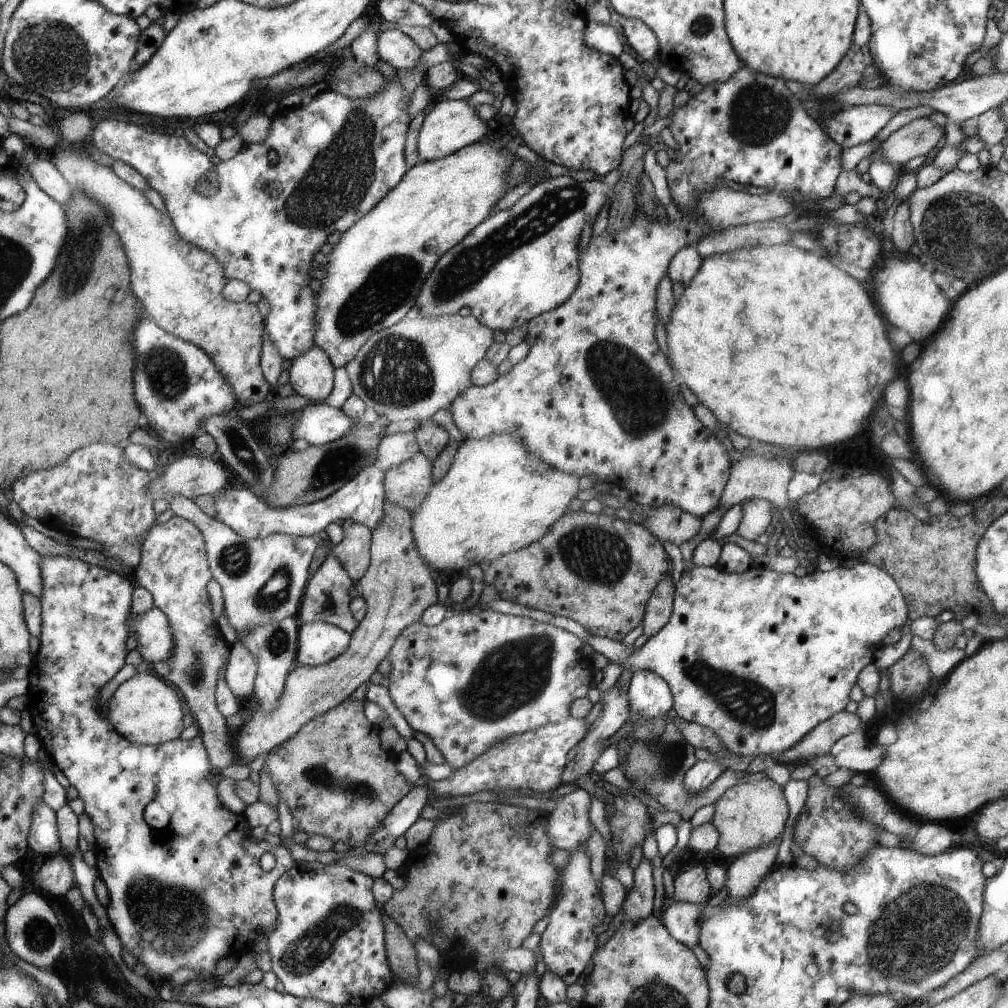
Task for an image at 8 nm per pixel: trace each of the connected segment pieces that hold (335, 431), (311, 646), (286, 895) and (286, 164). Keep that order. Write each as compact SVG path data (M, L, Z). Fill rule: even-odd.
M324 403L306 404L295 414L297 423L293 438L305 444L321 445L344 437L358 420L354 421L342 409Z
M326 621L304 623L299 628L296 664L315 667L340 656L352 642L352 634Z
M298 861L277 880L273 892L279 912L277 929L267 939L271 970L289 995L333 1005L365 1004L386 992L394 982L385 944L385 914L373 895L374 878L350 868L344 861L322 864Z
M388 82L373 95L365 99L355 99L354 97L347 97L335 90L326 89L326 92L318 93L315 97L308 98L300 106L290 107L288 109L279 109L276 114L271 117L270 134L266 137L263 143L245 143L240 149L240 152L230 160L223 160L218 166L213 166L210 158L206 153L200 152L194 145L191 145L186 138L176 137L175 135L158 134L149 132L136 124L129 124L121 122L120 120L105 120L101 122L93 136L90 144L94 144L97 148L106 154L112 156L116 161L124 161L126 164L133 166L149 184L150 188L156 190L161 194L161 198L166 206L165 212L172 217L173 223L177 227L178 234L189 243L199 246L218 259L218 262L224 268L224 274L230 279L238 279L246 281L246 284L252 290L259 290L264 298L269 300L271 304L271 312L266 318L266 330L272 342L276 345L278 352L284 359L294 360L300 355L304 355L316 344L316 316L317 316L317 298L316 294L312 292L312 288L308 288L312 283L312 278L308 278L310 274L310 264L314 254L320 250L320 246L326 242L326 238L339 230L346 232L353 224L362 218L367 212L373 210L381 200L398 186L398 183L404 178L406 171L406 162L404 161L404 142L406 142L406 134L408 134L408 127L410 126L411 118L408 112L409 102L402 102L402 84L400 82ZM274 150L276 152L276 162L270 160L268 152ZM208 170L216 170L218 172L218 180L220 182L220 189L214 196L202 196L196 192L196 182L202 174Z

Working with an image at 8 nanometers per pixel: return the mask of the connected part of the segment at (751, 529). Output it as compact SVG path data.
M752 499L742 502L743 517L736 534L742 538L756 541L772 522L774 505L766 499Z

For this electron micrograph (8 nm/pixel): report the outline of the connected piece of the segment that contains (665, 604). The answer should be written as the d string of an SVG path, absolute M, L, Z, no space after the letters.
M669 573L663 581L656 585L648 604L646 604L643 633L648 639L666 626L673 609L674 597L675 584L672 581L672 573Z

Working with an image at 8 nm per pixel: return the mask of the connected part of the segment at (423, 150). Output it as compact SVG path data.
M438 98L434 100L430 108L425 112L423 125L418 136L418 163L439 159L452 154L464 146L478 142L486 132L484 120L480 120L475 106L470 106L466 99Z

